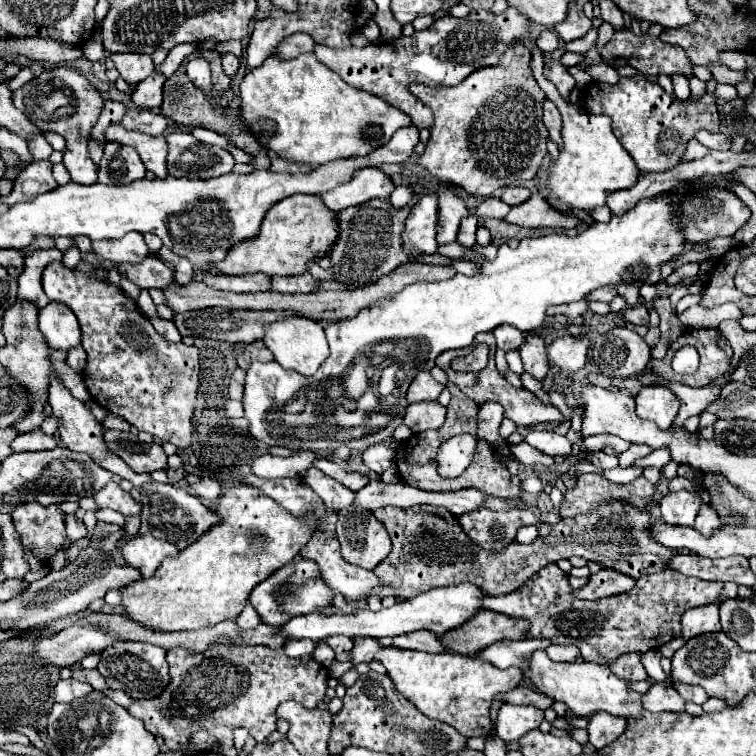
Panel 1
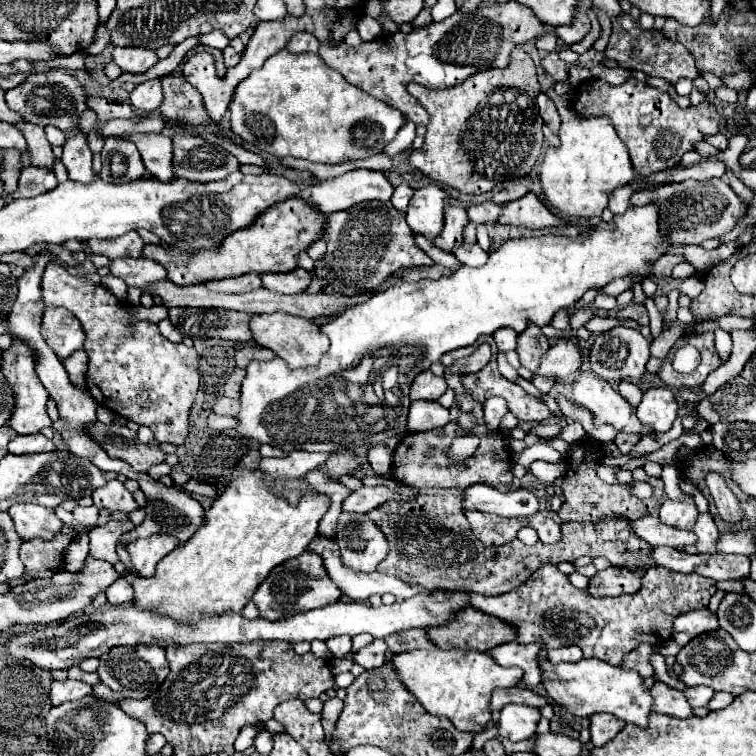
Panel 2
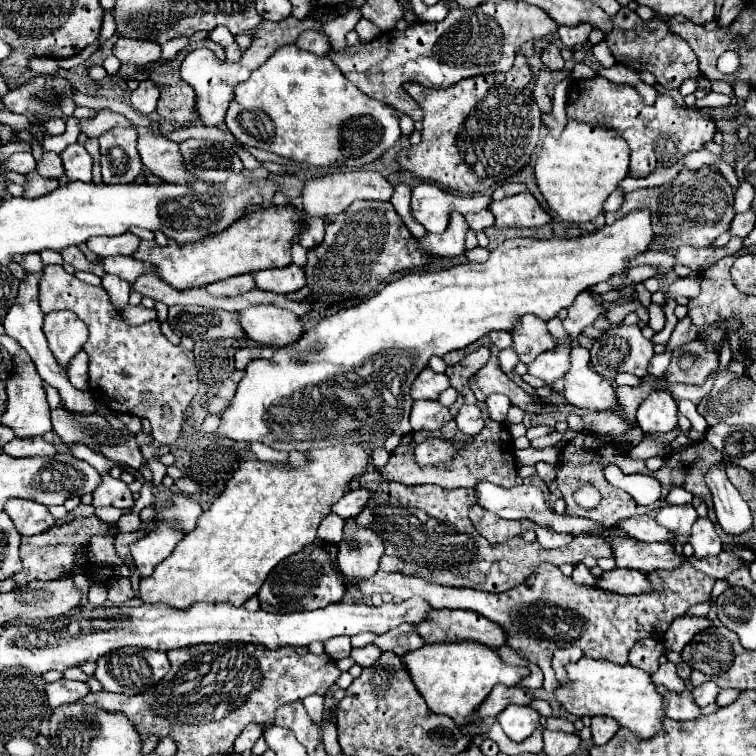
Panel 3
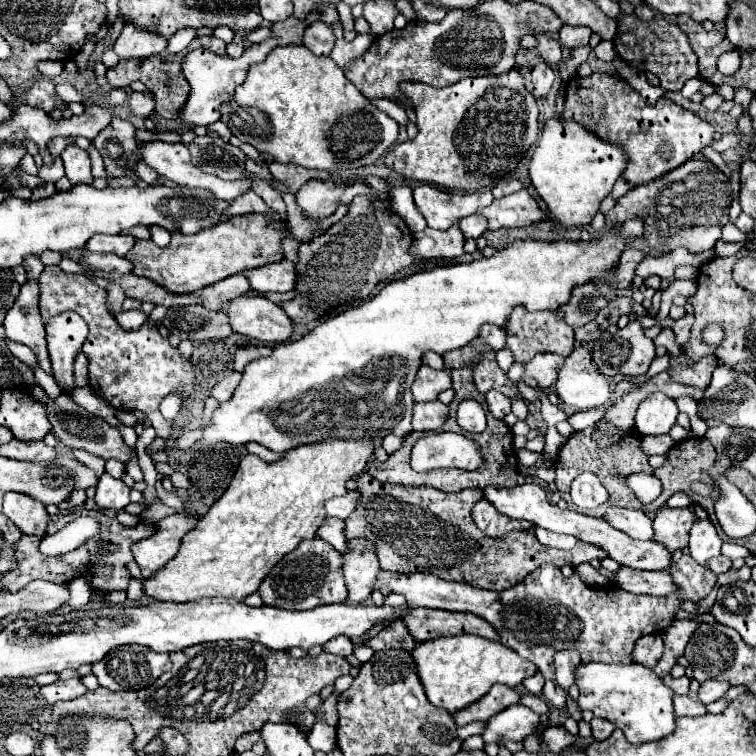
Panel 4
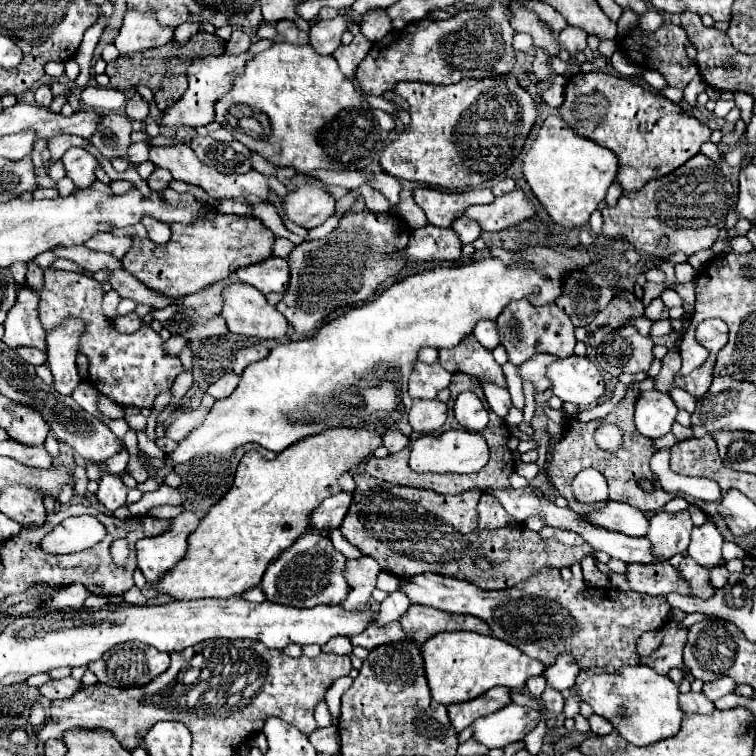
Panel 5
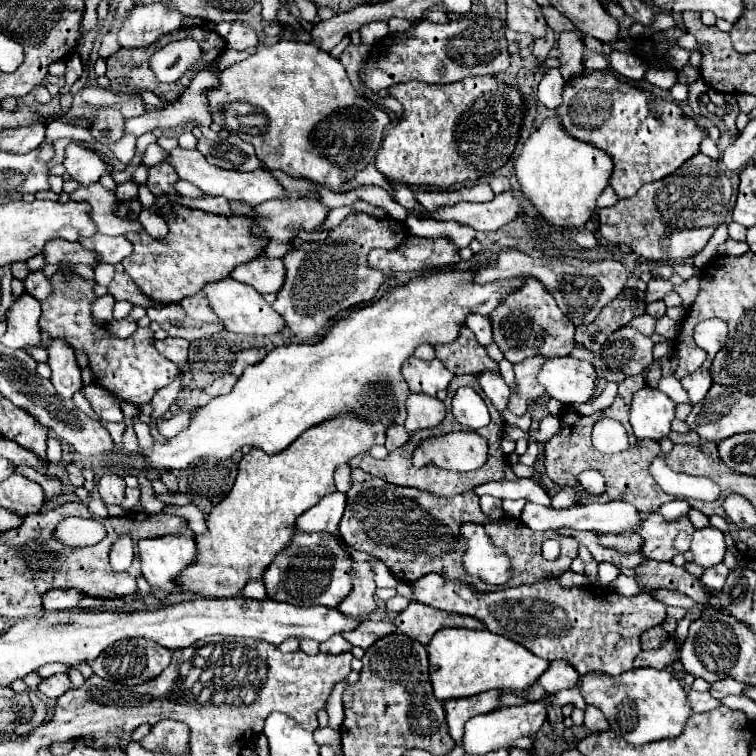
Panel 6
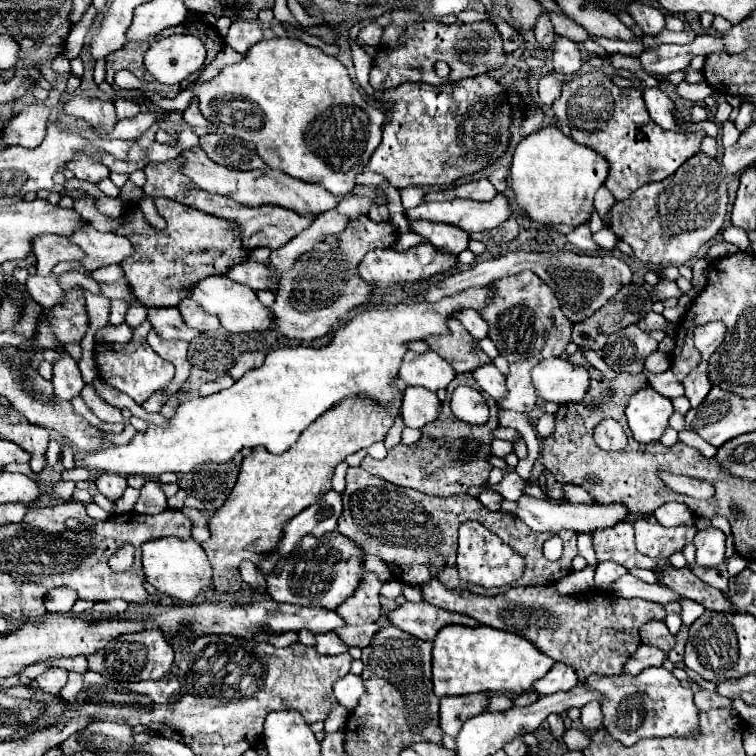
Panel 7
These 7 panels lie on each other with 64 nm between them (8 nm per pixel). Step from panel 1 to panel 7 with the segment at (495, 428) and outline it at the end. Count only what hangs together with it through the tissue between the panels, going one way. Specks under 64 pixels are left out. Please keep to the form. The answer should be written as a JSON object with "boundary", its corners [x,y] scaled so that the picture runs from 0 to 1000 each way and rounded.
{"boundary":[[[643,481],[643,484],[635,484],[624,492],[627,503],[635,508],[635,513],[648,524],[653,526],[656,532],[664,529],[669,524],[669,505],[667,505],[667,497],[661,495],[661,489],[653,484],[653,481]]]}

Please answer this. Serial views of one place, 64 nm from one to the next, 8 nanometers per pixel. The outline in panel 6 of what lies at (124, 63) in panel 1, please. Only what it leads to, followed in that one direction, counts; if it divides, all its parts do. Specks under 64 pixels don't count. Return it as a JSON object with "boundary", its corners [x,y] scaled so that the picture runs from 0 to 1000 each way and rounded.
{"boundary":[[[217,5],[180,8],[169,16],[156,42],[156,58],[161,63],[193,63],[209,56],[214,48],[235,40],[238,32],[241,21],[222,16]]]}

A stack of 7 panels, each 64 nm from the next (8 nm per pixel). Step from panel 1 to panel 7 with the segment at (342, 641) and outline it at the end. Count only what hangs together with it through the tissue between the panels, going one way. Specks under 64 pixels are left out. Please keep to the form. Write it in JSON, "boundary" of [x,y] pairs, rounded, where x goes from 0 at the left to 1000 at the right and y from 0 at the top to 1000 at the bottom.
{"boundary":[[[437,836],[434,841],[421,841],[418,844],[418,860],[427,866],[447,866],[452,865],[452,862],[460,862],[460,854],[447,844],[447,839],[442,839],[442,836]]]}

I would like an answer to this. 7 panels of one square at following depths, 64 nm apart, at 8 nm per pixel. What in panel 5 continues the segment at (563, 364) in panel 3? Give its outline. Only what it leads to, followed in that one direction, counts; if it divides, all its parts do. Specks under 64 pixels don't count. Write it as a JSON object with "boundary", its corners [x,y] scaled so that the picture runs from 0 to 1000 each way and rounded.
{"boundary":[[[709,468],[698,479],[688,484],[690,489],[690,503],[701,503],[709,513],[709,519],[720,519],[728,513],[728,503],[722,500],[722,487],[735,479],[738,474],[730,468]]]}

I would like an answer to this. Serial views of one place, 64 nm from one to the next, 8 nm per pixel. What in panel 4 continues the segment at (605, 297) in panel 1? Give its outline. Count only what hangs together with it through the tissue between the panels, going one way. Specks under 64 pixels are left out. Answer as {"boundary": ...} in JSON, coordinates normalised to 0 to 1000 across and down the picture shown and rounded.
{"boundary":[[[896,328],[884,336],[870,339],[870,341],[857,339],[854,344],[849,344],[849,347],[844,349],[844,354],[841,354],[839,362],[847,365],[849,370],[857,368],[857,365],[873,365],[873,368],[878,368],[878,370],[892,370],[893,354],[897,352],[915,351],[926,354],[929,348],[933,349],[939,344],[939,340],[940,344],[947,340],[943,331],[935,331],[918,337],[905,328]]]}

